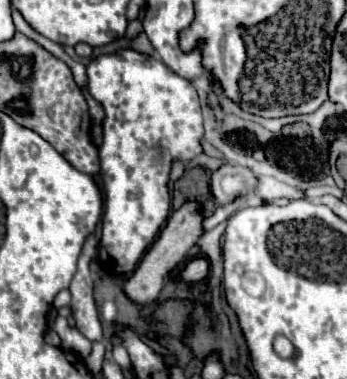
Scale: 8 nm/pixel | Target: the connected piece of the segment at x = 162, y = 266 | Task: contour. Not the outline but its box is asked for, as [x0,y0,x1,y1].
[124,200,204,304]

